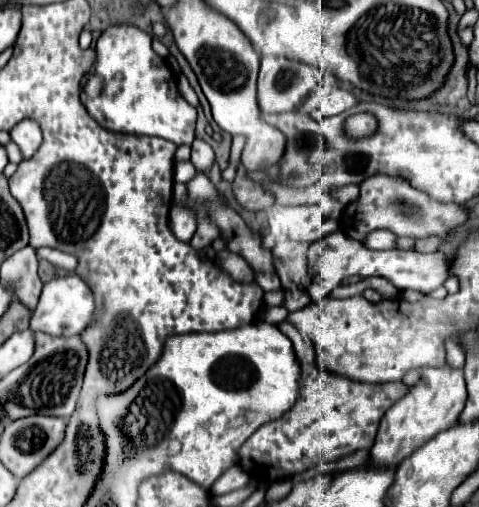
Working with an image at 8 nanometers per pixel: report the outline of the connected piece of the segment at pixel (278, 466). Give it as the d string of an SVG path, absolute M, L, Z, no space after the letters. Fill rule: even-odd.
M287 317L278 324L278 328L293 342L297 362L301 366L301 392L289 414L261 426L261 430L255 430L255 434L239 450L241 466L245 466L245 472L259 482L269 482L269 476L271 482L287 480L297 472L317 466L321 460L335 462L359 448L369 448L375 440L383 414L397 402L397 398L407 394L407 386L403 382L353 382L319 368L315 350L303 342L297 328L287 322Z

